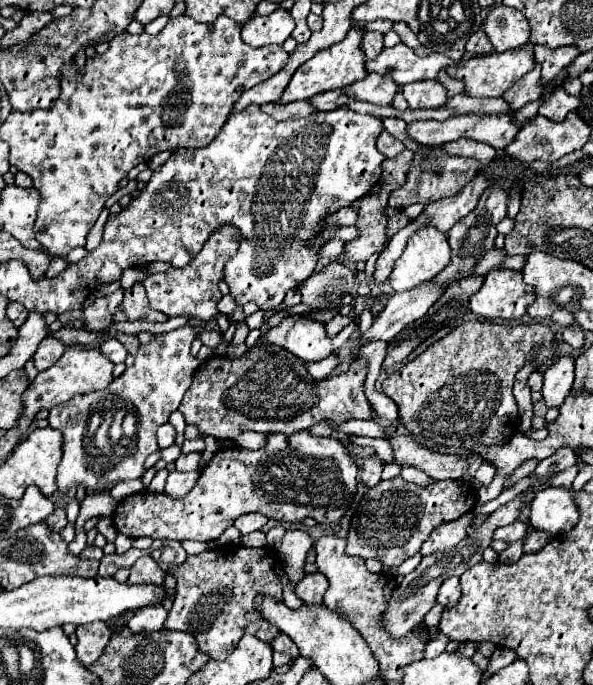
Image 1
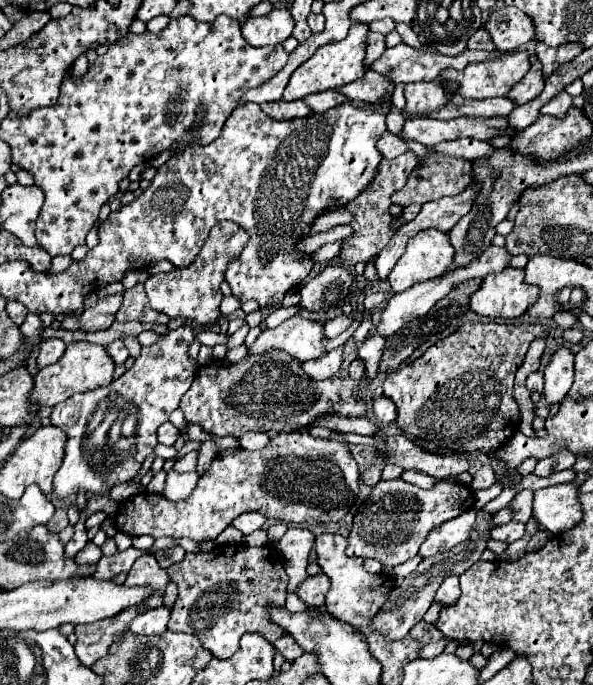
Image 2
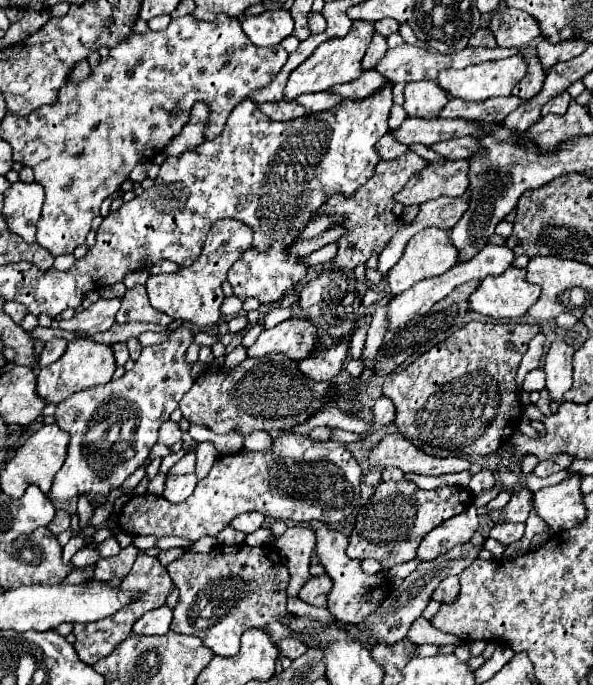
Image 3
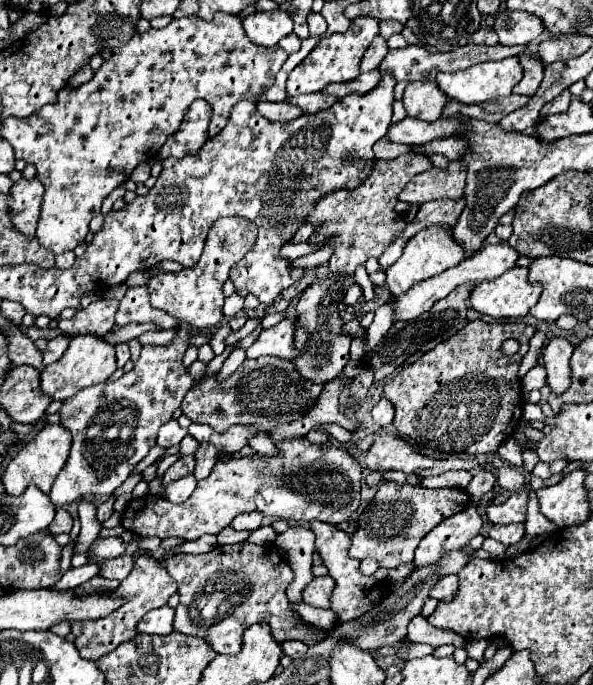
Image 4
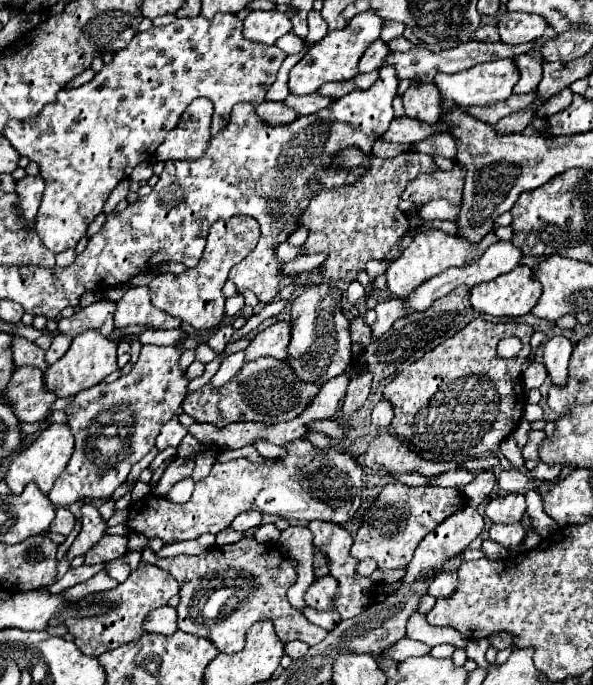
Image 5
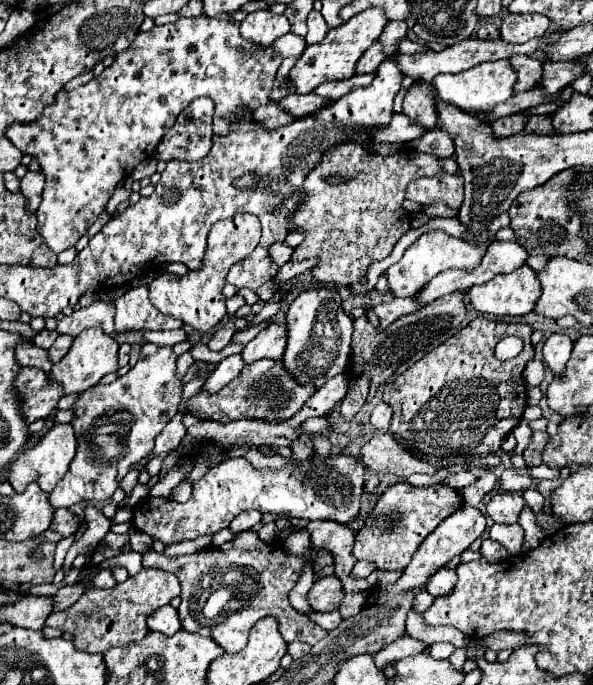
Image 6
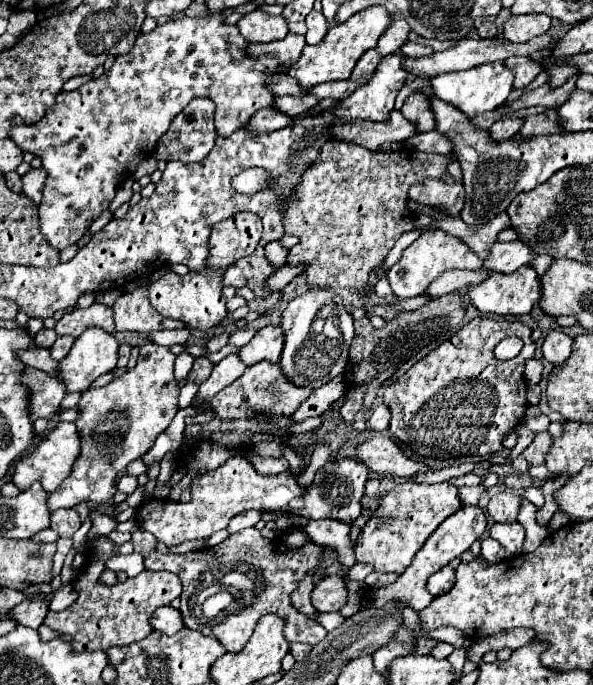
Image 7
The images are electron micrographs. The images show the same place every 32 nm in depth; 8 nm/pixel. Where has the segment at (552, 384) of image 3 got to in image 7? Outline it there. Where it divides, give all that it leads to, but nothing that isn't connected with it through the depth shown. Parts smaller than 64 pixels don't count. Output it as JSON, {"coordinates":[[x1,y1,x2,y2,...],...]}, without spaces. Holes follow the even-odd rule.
{"coordinates":[[550,330,548,336,544,338,544,344,542,344,542,354,544,358,552,364,552,366,562,366,568,356,570,356,570,350,572,350,572,338,566,336,564,332,556,332,556,330]]}

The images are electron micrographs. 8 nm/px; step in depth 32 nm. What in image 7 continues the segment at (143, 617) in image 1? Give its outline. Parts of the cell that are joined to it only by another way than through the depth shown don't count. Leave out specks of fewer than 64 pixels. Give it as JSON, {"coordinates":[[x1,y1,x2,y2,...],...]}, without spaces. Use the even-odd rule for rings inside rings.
{"coordinates":[[162,606,158,608,154,614,152,614,152,628,158,630,158,632,164,632,168,636,174,636,178,630,184,628,182,624,182,616,176,608,172,606]]}

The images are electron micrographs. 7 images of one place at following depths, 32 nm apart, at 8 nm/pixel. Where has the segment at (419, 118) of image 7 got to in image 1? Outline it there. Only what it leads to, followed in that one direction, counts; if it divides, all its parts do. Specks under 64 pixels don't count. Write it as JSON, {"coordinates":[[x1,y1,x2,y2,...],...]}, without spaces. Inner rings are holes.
{"coordinates":[[420,80,402,88,410,108,438,108,448,102,448,90,438,80]]}

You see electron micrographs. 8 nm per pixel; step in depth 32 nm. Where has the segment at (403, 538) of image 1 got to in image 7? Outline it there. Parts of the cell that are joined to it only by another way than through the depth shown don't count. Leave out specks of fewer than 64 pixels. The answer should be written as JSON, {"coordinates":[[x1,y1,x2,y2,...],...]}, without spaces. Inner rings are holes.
{"coordinates":[[404,482,394,486,380,498,378,508,368,518,356,540,356,560,372,564,378,572,396,572,402,574,414,554,420,550,424,540,458,508,462,506,458,498,458,488,442,482,442,484,414,484]]}

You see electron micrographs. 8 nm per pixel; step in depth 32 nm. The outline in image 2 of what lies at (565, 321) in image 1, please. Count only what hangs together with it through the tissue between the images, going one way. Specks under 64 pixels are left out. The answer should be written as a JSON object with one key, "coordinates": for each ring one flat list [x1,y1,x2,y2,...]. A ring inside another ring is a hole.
{"coordinates":[[556,312,556,316,552,316,552,320,560,328,572,328,576,324,576,316,572,316,570,312]]}

